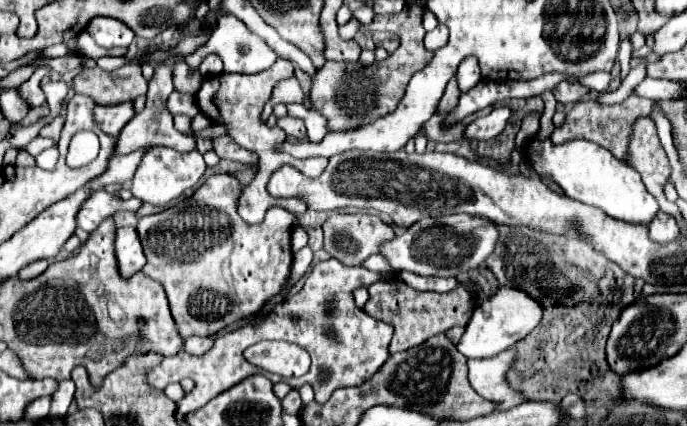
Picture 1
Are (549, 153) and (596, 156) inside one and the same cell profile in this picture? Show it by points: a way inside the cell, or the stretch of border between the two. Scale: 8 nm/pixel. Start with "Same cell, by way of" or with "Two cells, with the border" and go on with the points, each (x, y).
Same cell, by way of (571, 157)

